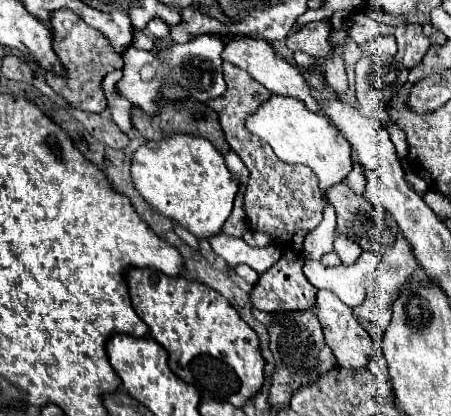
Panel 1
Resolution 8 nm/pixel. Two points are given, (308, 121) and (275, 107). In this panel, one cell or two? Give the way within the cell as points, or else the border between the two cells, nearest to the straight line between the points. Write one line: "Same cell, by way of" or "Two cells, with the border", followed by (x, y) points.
Same cell, by way of (292, 109)

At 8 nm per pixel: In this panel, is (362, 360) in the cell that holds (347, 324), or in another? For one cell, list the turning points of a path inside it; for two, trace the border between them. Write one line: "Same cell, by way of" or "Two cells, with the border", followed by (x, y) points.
Same cell, by way of (351, 340)

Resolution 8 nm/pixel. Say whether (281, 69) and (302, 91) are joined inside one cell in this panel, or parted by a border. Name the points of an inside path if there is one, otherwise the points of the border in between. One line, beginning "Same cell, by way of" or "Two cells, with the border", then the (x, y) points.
Same cell, by way of (293, 79)

